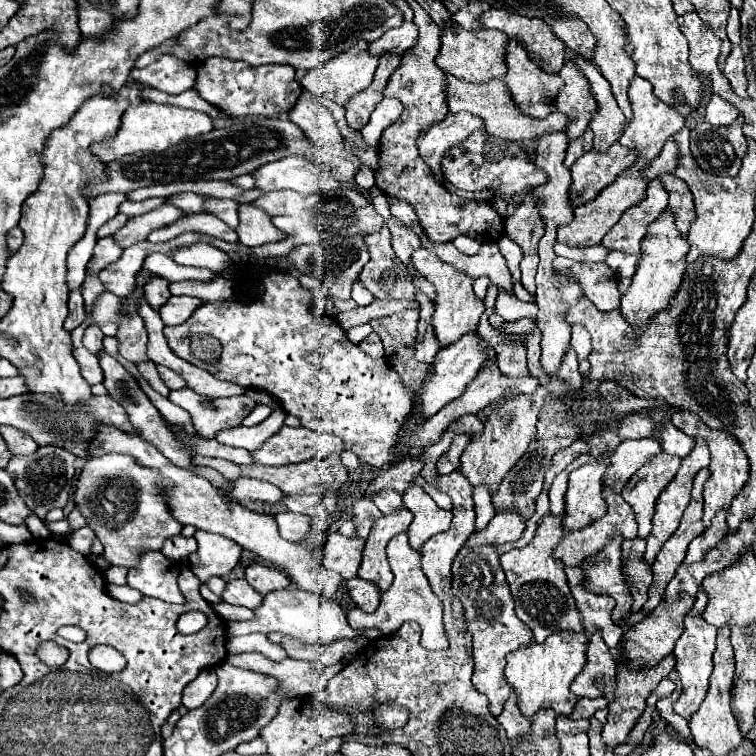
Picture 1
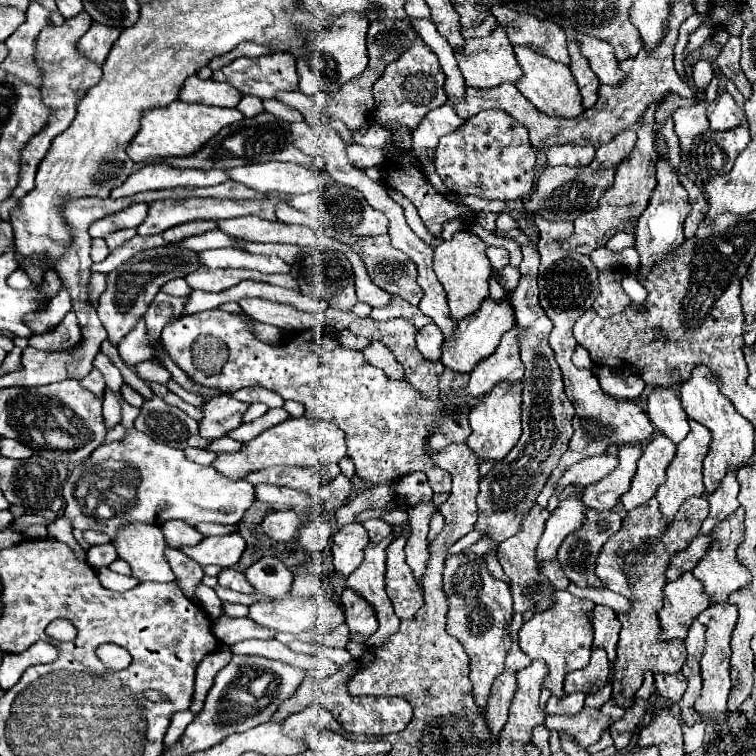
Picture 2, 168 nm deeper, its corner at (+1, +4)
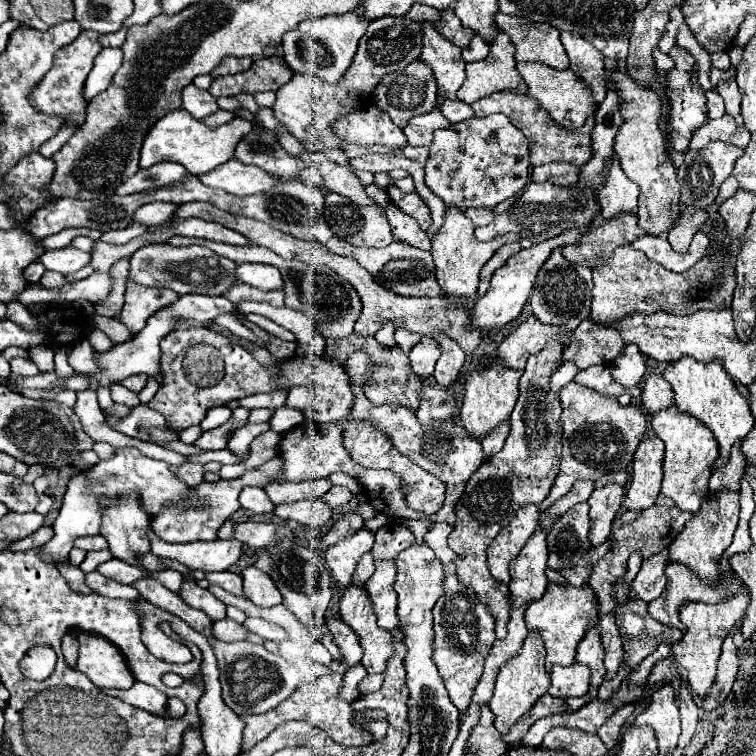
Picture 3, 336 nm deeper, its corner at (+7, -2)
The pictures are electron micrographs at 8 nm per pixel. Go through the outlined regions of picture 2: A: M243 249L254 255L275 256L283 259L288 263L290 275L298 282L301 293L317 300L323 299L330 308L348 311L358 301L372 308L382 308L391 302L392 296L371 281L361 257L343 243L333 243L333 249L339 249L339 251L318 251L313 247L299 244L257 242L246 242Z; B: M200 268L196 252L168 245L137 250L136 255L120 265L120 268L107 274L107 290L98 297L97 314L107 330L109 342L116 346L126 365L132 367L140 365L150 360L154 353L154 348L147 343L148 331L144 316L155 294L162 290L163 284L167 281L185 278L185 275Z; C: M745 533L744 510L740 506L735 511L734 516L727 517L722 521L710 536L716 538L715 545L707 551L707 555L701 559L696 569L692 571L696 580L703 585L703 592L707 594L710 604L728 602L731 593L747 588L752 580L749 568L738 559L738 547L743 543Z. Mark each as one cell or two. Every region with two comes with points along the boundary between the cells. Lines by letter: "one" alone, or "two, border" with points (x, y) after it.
A: two, border (339, 251), (342, 250), (350, 262), (355, 295), (358, 300)
B: two, border (143, 320), (129, 332), (115, 345)
C: one

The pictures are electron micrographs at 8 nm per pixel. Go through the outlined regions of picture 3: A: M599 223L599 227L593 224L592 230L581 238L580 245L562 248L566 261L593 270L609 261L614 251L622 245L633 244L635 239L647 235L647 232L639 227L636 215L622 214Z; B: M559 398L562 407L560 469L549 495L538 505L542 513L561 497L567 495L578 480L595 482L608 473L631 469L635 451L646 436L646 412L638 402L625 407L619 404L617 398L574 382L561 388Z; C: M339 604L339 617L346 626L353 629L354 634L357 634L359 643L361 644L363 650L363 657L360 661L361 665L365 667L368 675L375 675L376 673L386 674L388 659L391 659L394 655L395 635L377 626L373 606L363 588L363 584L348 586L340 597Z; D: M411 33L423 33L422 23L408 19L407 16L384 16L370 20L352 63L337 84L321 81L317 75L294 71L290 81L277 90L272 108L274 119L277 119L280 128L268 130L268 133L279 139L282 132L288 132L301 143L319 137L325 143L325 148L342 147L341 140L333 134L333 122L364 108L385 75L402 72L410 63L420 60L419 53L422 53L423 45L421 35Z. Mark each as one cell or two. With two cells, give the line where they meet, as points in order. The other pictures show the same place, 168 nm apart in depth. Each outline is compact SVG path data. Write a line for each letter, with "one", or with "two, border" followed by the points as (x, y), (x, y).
A: one
B: one
C: one
D: one

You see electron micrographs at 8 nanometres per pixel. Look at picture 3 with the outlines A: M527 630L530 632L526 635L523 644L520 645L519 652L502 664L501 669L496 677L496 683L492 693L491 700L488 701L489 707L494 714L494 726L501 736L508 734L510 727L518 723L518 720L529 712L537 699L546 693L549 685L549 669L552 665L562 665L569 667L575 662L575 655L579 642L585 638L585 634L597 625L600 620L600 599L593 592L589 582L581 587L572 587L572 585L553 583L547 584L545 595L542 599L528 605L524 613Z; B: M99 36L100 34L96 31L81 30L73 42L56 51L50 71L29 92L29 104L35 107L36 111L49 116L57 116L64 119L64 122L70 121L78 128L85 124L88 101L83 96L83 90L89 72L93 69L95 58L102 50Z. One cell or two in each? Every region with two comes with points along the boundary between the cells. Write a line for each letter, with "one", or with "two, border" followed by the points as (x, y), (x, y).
A: two, border (530, 632), (536, 631), (539, 634), (545, 650), (544, 664), (548, 669)
B: one

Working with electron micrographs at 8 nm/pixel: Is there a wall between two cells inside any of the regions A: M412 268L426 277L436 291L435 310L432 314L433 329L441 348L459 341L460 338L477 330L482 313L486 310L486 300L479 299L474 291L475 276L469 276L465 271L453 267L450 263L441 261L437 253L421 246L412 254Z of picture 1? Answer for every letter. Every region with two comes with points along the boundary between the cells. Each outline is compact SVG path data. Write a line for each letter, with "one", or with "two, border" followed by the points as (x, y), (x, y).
A: one

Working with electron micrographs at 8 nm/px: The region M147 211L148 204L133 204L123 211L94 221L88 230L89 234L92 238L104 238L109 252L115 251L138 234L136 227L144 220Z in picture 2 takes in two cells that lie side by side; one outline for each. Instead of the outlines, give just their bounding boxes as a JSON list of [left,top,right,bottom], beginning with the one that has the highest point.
[[90,204,148,238],[104,228,137,252]]

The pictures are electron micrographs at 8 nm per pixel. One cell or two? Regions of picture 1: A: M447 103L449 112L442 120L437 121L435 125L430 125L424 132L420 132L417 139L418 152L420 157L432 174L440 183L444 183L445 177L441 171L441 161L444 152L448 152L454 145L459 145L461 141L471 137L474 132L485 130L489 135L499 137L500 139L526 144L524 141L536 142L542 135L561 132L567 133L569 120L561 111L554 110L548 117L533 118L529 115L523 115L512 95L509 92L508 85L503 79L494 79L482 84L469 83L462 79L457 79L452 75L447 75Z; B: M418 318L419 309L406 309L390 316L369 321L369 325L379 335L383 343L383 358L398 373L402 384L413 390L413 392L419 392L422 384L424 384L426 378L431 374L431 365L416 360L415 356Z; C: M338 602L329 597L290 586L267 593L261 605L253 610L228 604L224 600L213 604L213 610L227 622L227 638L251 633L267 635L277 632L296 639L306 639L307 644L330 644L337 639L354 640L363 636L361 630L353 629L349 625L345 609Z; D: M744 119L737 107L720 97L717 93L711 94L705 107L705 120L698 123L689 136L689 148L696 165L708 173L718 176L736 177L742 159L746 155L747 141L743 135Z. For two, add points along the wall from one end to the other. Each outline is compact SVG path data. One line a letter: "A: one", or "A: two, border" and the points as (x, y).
A: two, border (449, 112), (467, 111), (478, 116), (483, 121), (485, 129)
B: one
C: two, border (253, 610), (252, 616), (248, 619), (227, 622)
D: two, border (740, 116), (726, 126), (714, 126), (704, 121)

